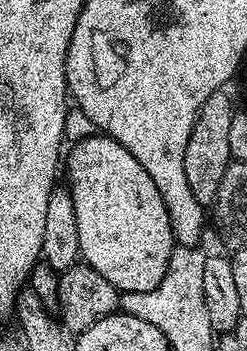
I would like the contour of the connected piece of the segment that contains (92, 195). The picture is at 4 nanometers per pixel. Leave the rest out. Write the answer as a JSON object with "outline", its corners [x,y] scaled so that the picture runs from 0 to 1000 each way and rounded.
{"outline":[[[372,385],[336,402],[304,402],[287,413],[287,439],[263,447],[263,493],[271,481],[267,536],[287,541],[287,564],[296,567],[296,601],[312,607],[312,670],[328,678],[328,732],[332,741],[393,772],[409,772],[409,783],[425,783],[425,795],[441,795],[441,806],[457,806],[457,818],[478,823],[486,838],[506,832],[615,829],[668,783],[668,761],[676,758],[676,729],[709,712],[713,684],[692,655],[692,627],[684,624],[684,601],[668,601],[668,567],[652,556],[652,544],[636,544],[636,533],[619,521],[619,510],[603,510],[603,499],[587,487],[587,476],[571,476],[571,464],[555,464],[555,453],[538,453],[538,442],[522,442],[522,430],[506,419],[490,419],[490,407],[474,407],[429,385]]]}

